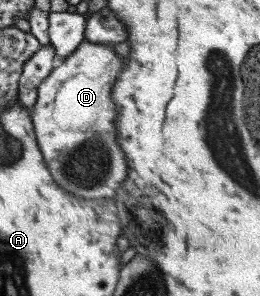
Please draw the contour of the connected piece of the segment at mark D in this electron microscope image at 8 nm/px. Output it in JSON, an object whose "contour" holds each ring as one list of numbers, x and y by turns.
{"contour":[[82,40,37,86,35,104,29,109,37,149,47,164,51,179,59,185,59,189,74,196,88,200,113,198,119,190,118,186,125,180,127,162,119,149,119,143,115,141,115,127,113,127,118,109,111,99,114,81,123,68,123,59,117,56,113,45]]}

